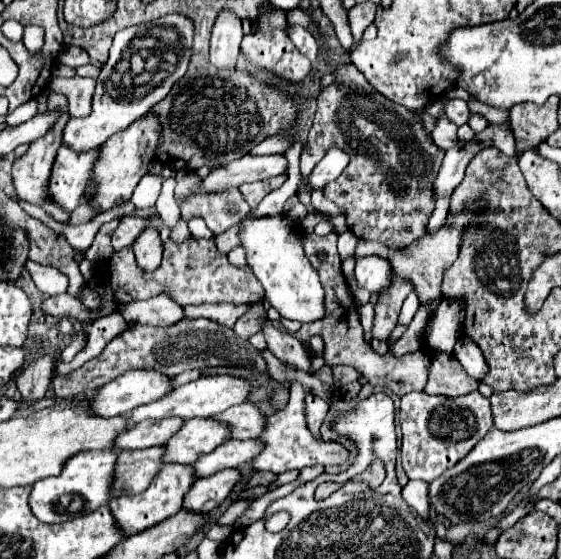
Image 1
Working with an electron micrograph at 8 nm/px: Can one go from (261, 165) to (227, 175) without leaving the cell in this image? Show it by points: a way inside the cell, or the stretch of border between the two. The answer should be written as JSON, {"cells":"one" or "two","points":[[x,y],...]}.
{"cells":"one","points":[[230,173]]}

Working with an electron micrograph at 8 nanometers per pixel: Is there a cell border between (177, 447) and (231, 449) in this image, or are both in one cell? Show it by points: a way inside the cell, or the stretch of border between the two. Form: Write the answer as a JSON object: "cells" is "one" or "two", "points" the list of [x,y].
{"cells":"two","points":[[193,465],[200,458],[215,450],[220,444],[231,439]]}

